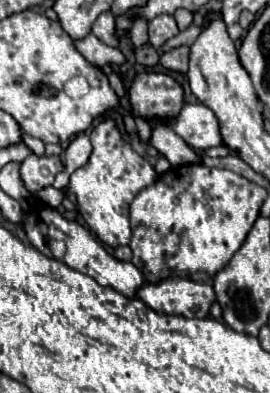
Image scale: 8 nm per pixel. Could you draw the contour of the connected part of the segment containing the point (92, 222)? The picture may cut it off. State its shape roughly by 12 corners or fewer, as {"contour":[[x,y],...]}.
{"contour":[[114,118],[90,134],[70,174],[86,225],[110,248],[130,242],[128,208],[156,170]]}

